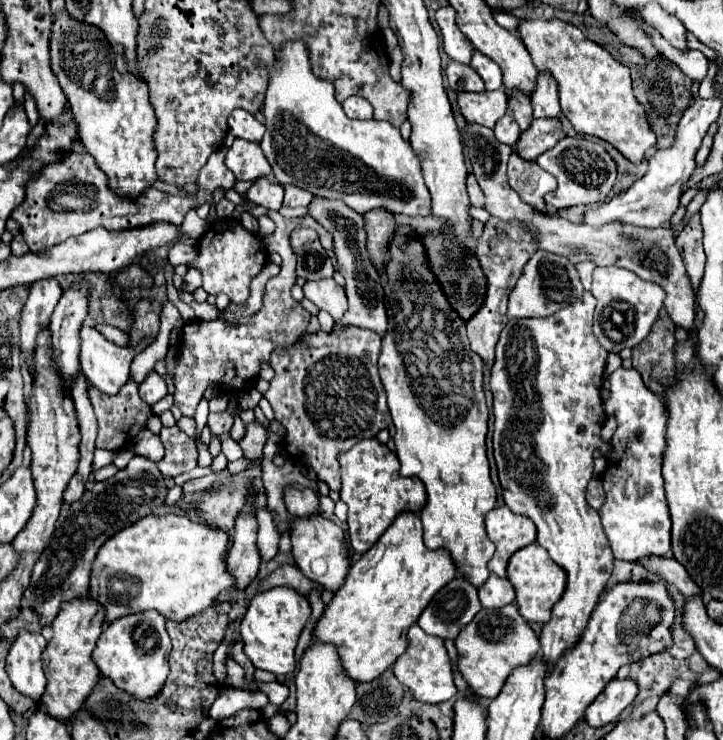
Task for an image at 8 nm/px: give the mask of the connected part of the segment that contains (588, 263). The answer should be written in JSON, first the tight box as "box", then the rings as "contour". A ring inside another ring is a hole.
{"box":[576,260,596,290],"contour":[[[584,260],[584,262],[578,262],[576,268],[580,270],[580,280],[582,280],[584,288],[590,290],[590,288],[592,288],[592,274],[594,268],[596,268],[596,264],[594,264],[592,260]]]}

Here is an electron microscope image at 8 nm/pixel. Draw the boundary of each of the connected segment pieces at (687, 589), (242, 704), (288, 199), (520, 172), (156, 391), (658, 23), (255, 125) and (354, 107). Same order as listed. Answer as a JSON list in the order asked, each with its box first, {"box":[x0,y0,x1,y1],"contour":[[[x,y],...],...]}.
[{"box":[638,558,700,596],"contour":[[[640,558],[638,562],[646,570],[658,574],[664,582],[674,584],[684,596],[700,594],[700,588],[694,584],[694,580],[688,576],[684,566],[676,562],[676,558]]]},{"box":[210,688,268,722],"contour":[[[226,688],[220,692],[218,700],[210,708],[210,718],[214,722],[226,720],[240,710],[250,710],[250,708],[262,708],[268,704],[268,696],[264,692],[248,692],[248,690],[238,690],[238,688]]]},{"box":[284,186,312,208],"contour":[[[284,186],[286,194],[284,194],[284,206],[288,208],[296,208],[296,206],[308,206],[312,202],[312,194],[308,194],[308,190],[300,190],[298,186]]]},{"box":[508,146,556,212],"contour":[[[512,146],[508,160],[508,180],[526,204],[542,212],[546,210],[544,194],[556,188],[556,178],[552,178],[552,174],[548,174],[546,170],[540,170],[536,162],[522,160],[516,152],[516,146]]]},{"box":[140,370,168,404],"contour":[[[152,370],[144,382],[140,384],[140,398],[146,402],[146,404],[156,404],[158,400],[162,400],[164,396],[168,394],[168,388],[166,388],[166,380],[156,372]]]},{"box":[636,4,690,50],"contour":[[[648,4],[644,8],[636,10],[648,24],[652,24],[674,48],[678,50],[690,50],[688,40],[686,40],[686,28],[680,20],[676,20],[672,14],[666,10],[660,10],[658,4]]]},{"box":[228,108,264,142],"contour":[[[240,108],[232,110],[228,118],[228,126],[230,126],[230,134],[252,142],[260,142],[264,136],[264,124],[260,124],[248,110],[240,110]]]},{"box":[342,98,372,120],"contour":[[[348,98],[342,102],[342,108],[348,118],[360,118],[360,120],[370,120],[372,118],[372,104],[368,104],[366,98]]]}]

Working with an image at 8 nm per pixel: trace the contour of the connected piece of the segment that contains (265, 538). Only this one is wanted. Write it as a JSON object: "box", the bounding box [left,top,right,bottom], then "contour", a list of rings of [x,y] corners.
{"box":[256,506,280,560],"contour":[[[262,506],[256,510],[256,518],[258,518],[258,548],[264,560],[270,560],[276,556],[278,552],[278,540],[280,540],[280,532],[278,532],[278,524],[274,518],[274,512],[268,506]]]}

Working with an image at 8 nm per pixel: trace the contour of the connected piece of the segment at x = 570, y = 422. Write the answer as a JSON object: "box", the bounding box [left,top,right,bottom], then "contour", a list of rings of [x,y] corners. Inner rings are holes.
{"box":[490,292,614,666],"contour":[[[584,292],[584,296],[574,304],[548,318],[508,320],[496,344],[496,358],[490,376],[496,418],[492,442],[504,502],[512,512],[534,520],[538,528],[538,544],[544,546],[550,558],[568,572],[566,592],[556,602],[552,620],[544,624],[540,634],[542,660],[548,666],[552,666],[580,640],[580,634],[584,632],[584,626],[588,624],[588,618],[606,588],[614,562],[614,554],[608,546],[600,516],[586,502],[586,486],[594,472],[594,452],[604,452],[604,456],[608,456],[608,450],[612,450],[612,446],[608,446],[608,442],[600,436],[606,420],[600,388],[608,350],[604,350],[592,334],[594,306],[596,298],[592,298],[590,292]]]}

